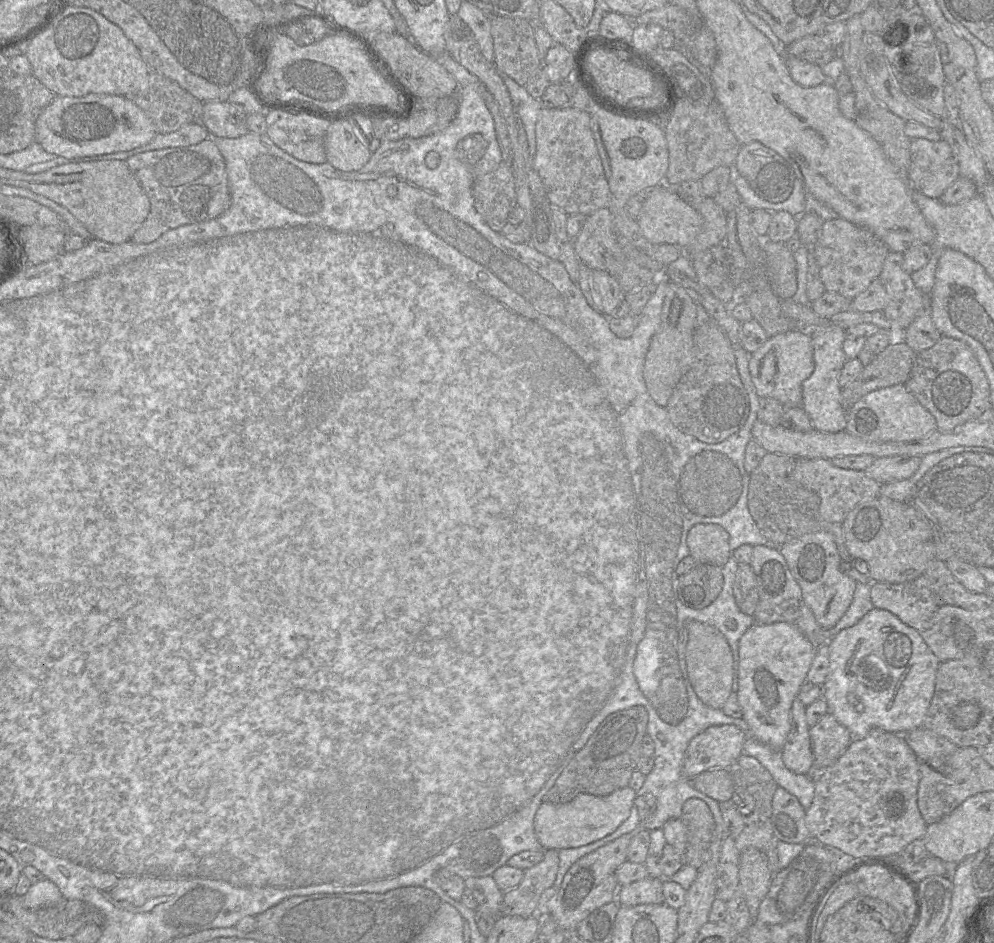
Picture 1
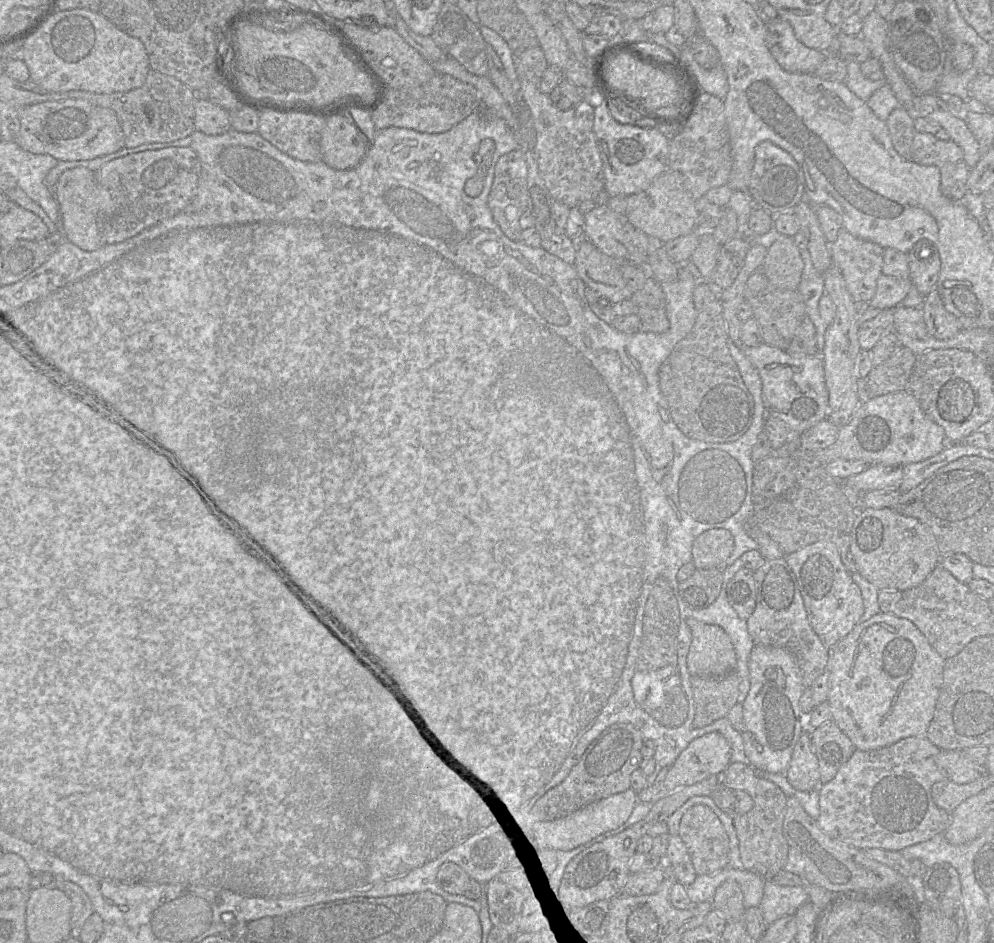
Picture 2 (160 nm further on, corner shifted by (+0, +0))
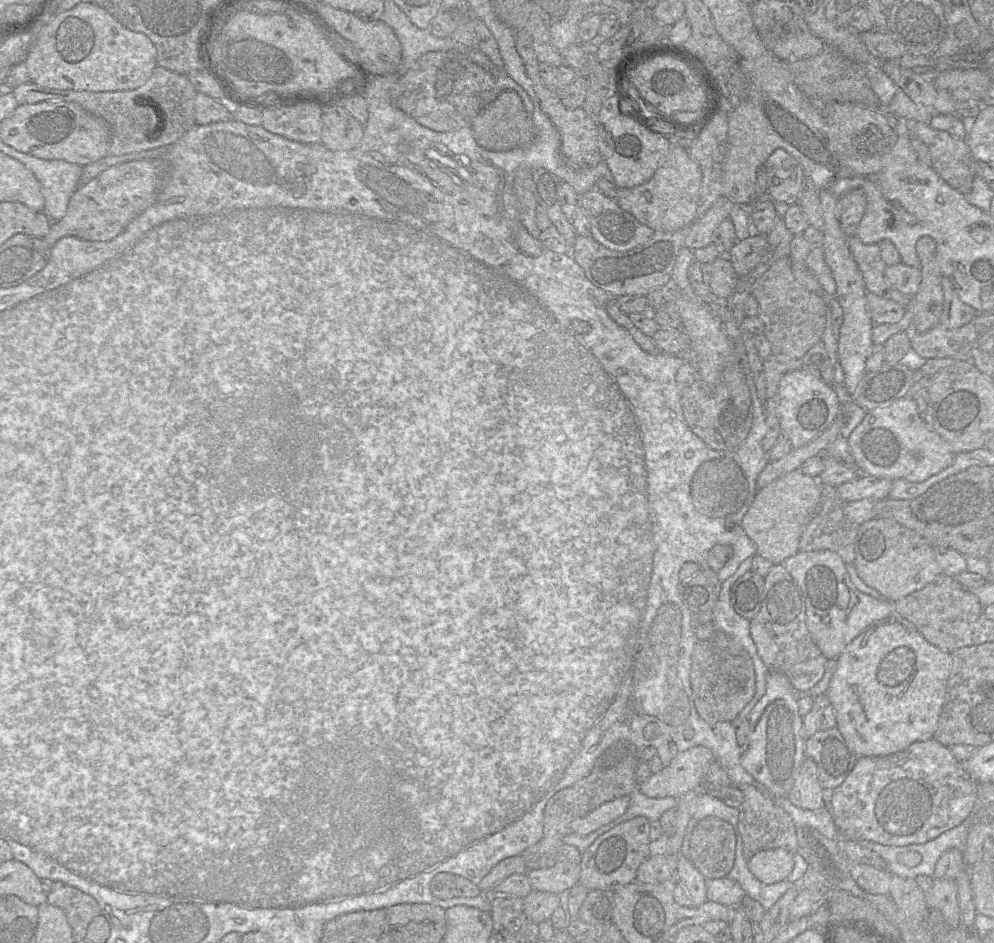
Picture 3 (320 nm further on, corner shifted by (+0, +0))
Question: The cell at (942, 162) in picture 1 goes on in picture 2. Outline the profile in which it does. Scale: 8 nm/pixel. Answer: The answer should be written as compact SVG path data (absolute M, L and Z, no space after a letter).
M916 132L912 145L912 161L940 169L940 189L944 196L956 201L968 191L970 168L962 149L952 140L941 140L930 133Z

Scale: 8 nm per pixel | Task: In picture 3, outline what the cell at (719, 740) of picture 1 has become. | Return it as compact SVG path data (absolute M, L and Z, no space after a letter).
M695 746L679 752L661 771L652 774L644 783L640 784L640 791L652 798L673 796L680 798L688 791L699 789L710 765L715 761L713 752L705 746Z

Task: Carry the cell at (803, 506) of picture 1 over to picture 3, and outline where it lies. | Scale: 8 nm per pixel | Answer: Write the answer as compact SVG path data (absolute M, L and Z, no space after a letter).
M821 483L820 507L803 530L799 543L799 551L830 550L837 553L845 564L854 563L855 540L859 525L851 522L845 516L843 511L844 504L845 502L839 497L836 487Z

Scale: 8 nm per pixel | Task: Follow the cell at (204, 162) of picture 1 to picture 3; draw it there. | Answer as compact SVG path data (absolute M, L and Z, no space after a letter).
M140 159L112 166L87 183L81 183L70 198L65 216L59 221L51 223L49 232L43 239L50 246L53 246L65 236L75 236L89 241L108 241L113 239L137 215L154 203L161 186L163 170L162 159Z

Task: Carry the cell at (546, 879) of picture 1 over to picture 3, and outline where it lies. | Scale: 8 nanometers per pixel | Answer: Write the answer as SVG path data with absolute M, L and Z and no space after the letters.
M562 844L554 866L527 872L532 890L547 891L559 895L578 884L582 853L573 845Z

